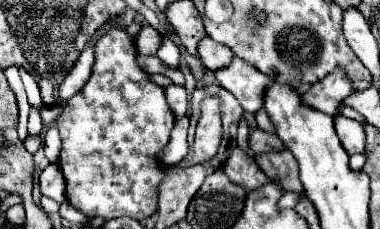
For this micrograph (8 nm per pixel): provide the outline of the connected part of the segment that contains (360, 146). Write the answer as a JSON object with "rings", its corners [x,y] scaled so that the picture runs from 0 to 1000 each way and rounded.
{"rings":[[[884,502],[879,555],[884,555],[884,590],[900,616],[900,642],[911,651],[911,668],[932,677],[932,668],[958,659],[958,555],[942,528],[916,520],[905,502]]]}

